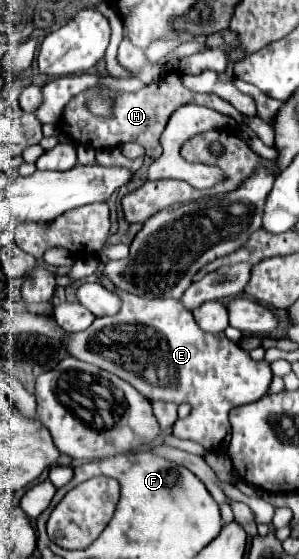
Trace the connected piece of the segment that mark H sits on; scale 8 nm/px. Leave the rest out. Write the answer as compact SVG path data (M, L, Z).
M171 70L163 76L163 80L153 82L143 86L141 90L133 92L133 94L121 94L117 100L117 106L113 110L111 118L99 118L99 116L91 116L91 112L85 108L85 96L75 96L63 110L63 132L67 136L73 138L73 142L77 144L85 144L91 148L117 148L121 144L127 142L137 142L141 144L145 150L153 150L159 146L159 138L163 134L163 128L169 120L169 116L183 104L199 104L199 106L207 106L211 110L217 110L221 114L233 116L237 122L245 122L249 124L249 128L263 140L265 146L275 146L275 132L271 130L271 126L267 126L261 118L247 118L243 114L239 114L231 104L227 104L225 100L221 100L215 94L197 94L191 92L183 86L181 82L181 72L179 70Z

